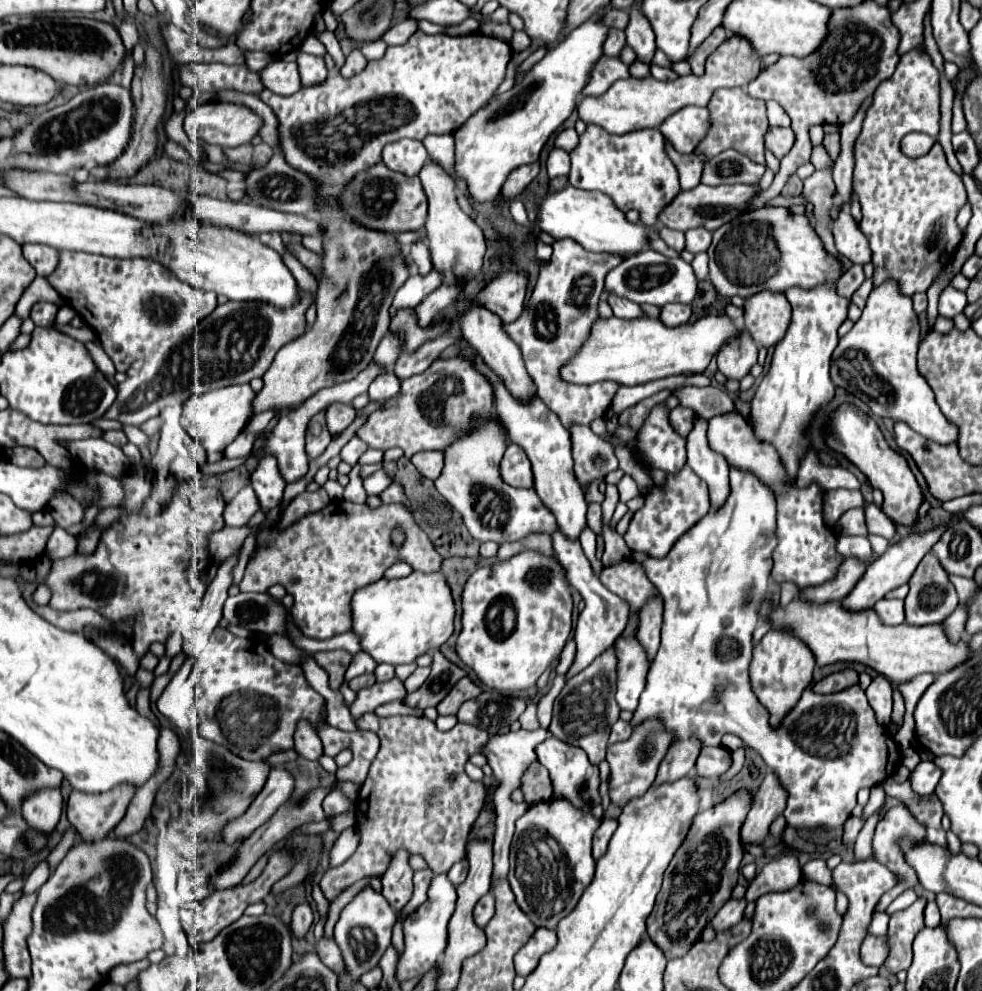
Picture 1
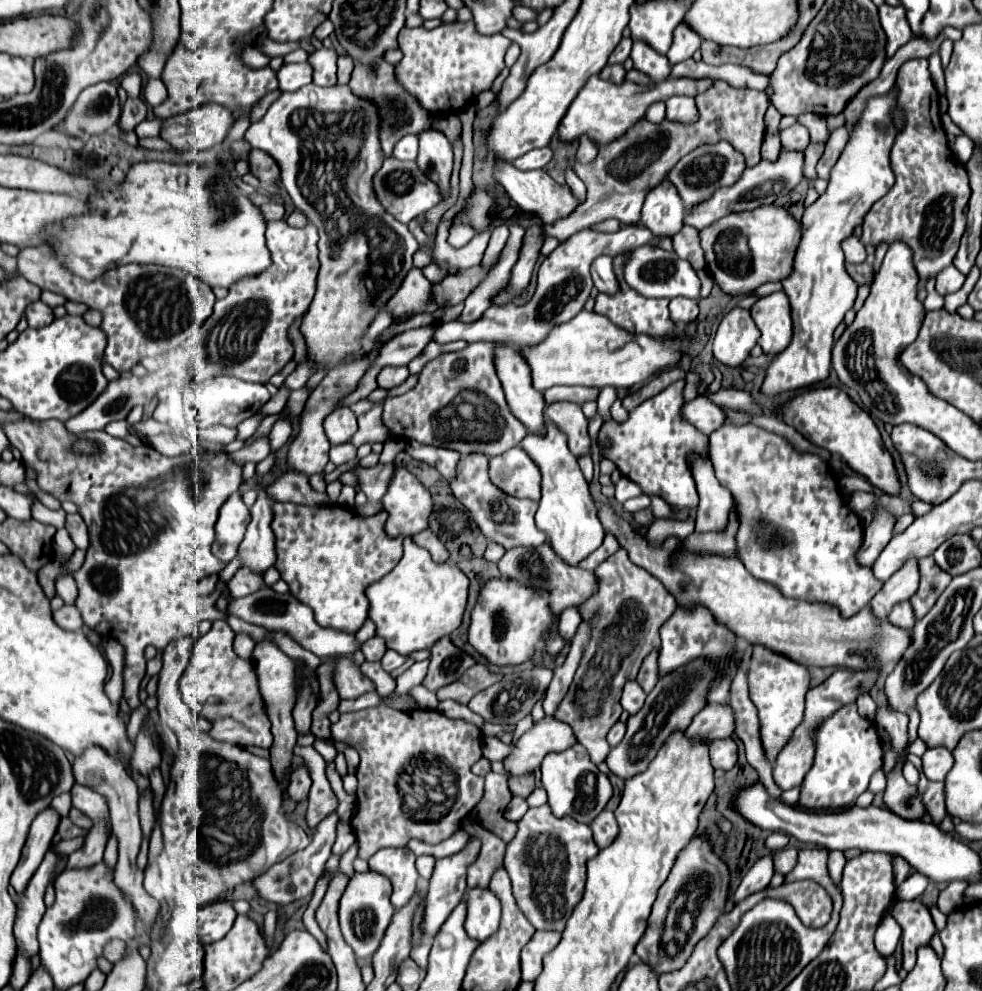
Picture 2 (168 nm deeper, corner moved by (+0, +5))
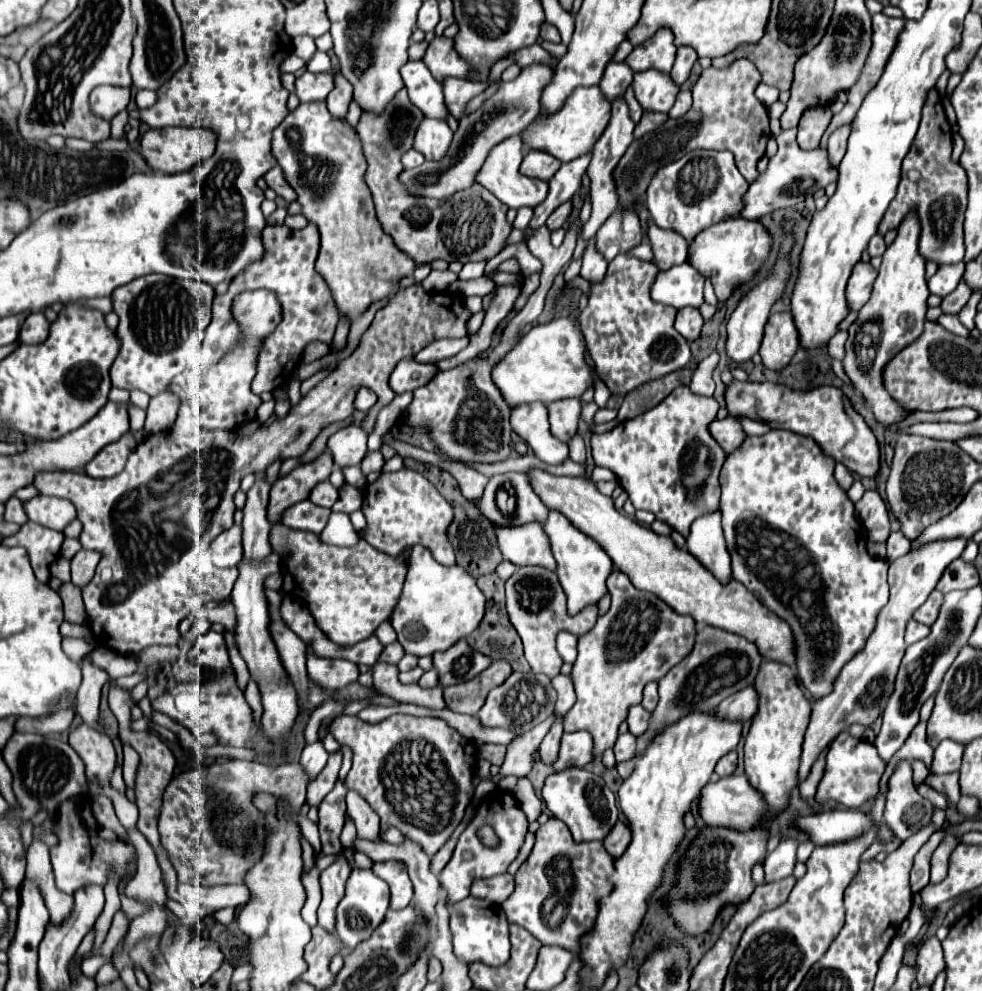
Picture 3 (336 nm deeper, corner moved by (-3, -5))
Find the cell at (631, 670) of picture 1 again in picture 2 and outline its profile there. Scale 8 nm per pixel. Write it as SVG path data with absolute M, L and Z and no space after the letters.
M628 680L626 686L624 686L624 692L622 692L622 708L628 710L630 714L636 714L642 704L646 700L646 692L640 688L640 684L636 680Z

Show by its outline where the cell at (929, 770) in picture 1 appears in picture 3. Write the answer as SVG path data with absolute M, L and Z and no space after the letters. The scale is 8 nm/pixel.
M943 740L943 742L935 748L933 772L935 772L935 774L947 774L947 772L959 770L959 768L961 768L961 760L963 760L963 750L965 750L965 746L961 746L959 742Z

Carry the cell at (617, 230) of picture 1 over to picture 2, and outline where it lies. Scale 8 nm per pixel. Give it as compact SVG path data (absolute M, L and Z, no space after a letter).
M496 160L496 166L494 166L494 178L496 182L510 194L510 198L528 214L534 214L542 224L552 224L560 218L566 218L570 216L578 206L580 206L580 200L574 196L572 188L566 186L566 184L558 184L554 182L546 172L542 170L536 170L536 172L522 172L522 170L516 170L512 164L508 162L498 162Z

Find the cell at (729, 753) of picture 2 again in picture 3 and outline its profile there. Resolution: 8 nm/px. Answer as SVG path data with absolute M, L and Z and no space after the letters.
M733 750L717 762L715 772L717 772L717 776L731 776L735 772L735 768L737 768L737 752Z

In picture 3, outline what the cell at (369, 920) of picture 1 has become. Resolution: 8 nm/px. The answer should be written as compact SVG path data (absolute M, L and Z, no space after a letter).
M353 868L345 886L345 894L335 910L335 922L337 922L335 934L343 940L345 946L355 948L359 942L367 940L367 936L371 936L371 932L383 922L387 910L389 910L389 886L371 870Z

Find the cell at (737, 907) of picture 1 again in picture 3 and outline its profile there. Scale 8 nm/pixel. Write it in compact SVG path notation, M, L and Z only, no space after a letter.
M783 838L779 846L765 860L765 882L781 880L793 874L797 862L797 838Z

